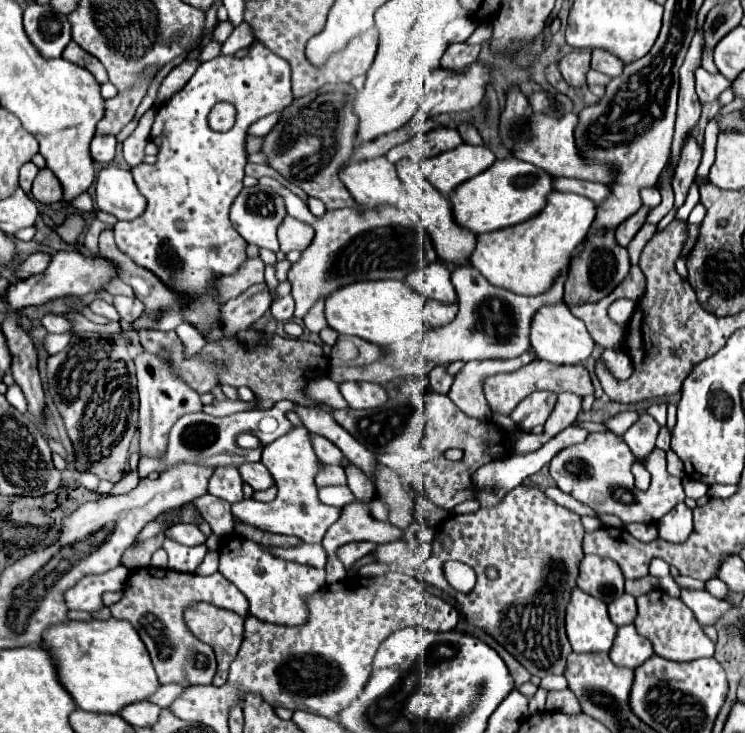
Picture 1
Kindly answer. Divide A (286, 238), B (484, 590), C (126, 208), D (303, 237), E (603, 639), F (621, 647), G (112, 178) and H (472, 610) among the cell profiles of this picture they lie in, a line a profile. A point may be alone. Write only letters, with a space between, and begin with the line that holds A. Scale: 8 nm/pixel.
A D
B H
C G
E
F

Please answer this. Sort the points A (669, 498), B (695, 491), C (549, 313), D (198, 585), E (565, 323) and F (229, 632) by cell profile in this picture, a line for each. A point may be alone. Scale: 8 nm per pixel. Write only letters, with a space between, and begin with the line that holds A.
A
B
C E
D
F

